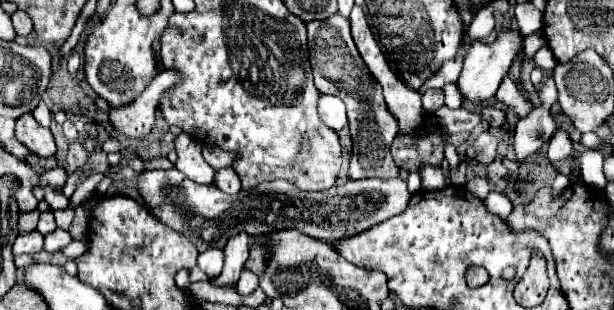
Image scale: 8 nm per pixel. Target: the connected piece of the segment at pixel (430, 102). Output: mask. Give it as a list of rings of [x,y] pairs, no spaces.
[[[429,89],[425,95],[423,95],[423,109],[429,111],[429,113],[435,113],[439,107],[443,105],[443,91],[441,89]]]

